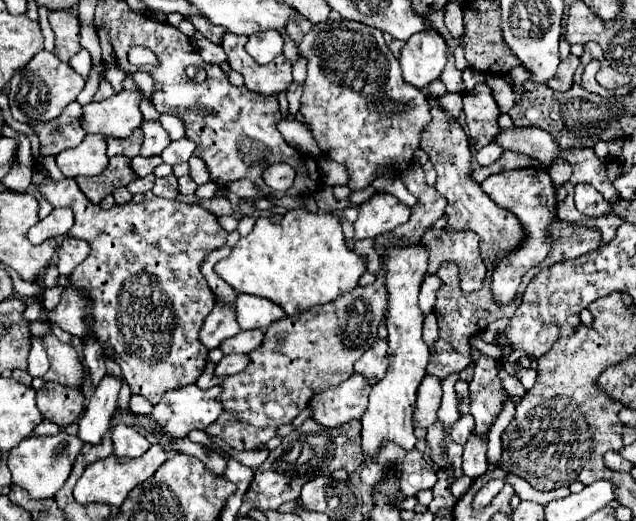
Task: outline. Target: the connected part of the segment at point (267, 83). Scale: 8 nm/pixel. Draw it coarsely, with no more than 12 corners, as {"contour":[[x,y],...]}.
{"contour":[[227,32],[223,50],[245,86],[265,96],[293,82],[283,54],[259,66],[245,52],[247,38]]}

